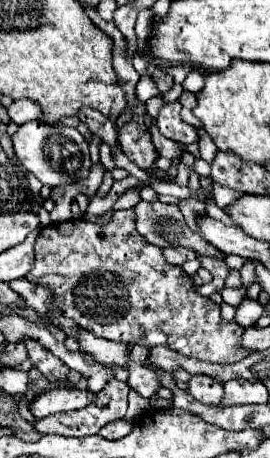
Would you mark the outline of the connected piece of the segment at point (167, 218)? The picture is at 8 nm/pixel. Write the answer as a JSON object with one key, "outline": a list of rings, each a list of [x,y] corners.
{"outline":[[[141,200],[135,206],[135,216],[137,216],[139,234],[147,242],[159,248],[183,246],[183,248],[195,250],[201,256],[225,260],[225,254],[221,250],[215,250],[215,246],[205,242],[197,232],[193,232],[185,224],[185,218],[181,216],[179,206],[175,204],[163,204],[163,202],[151,204]]]}

